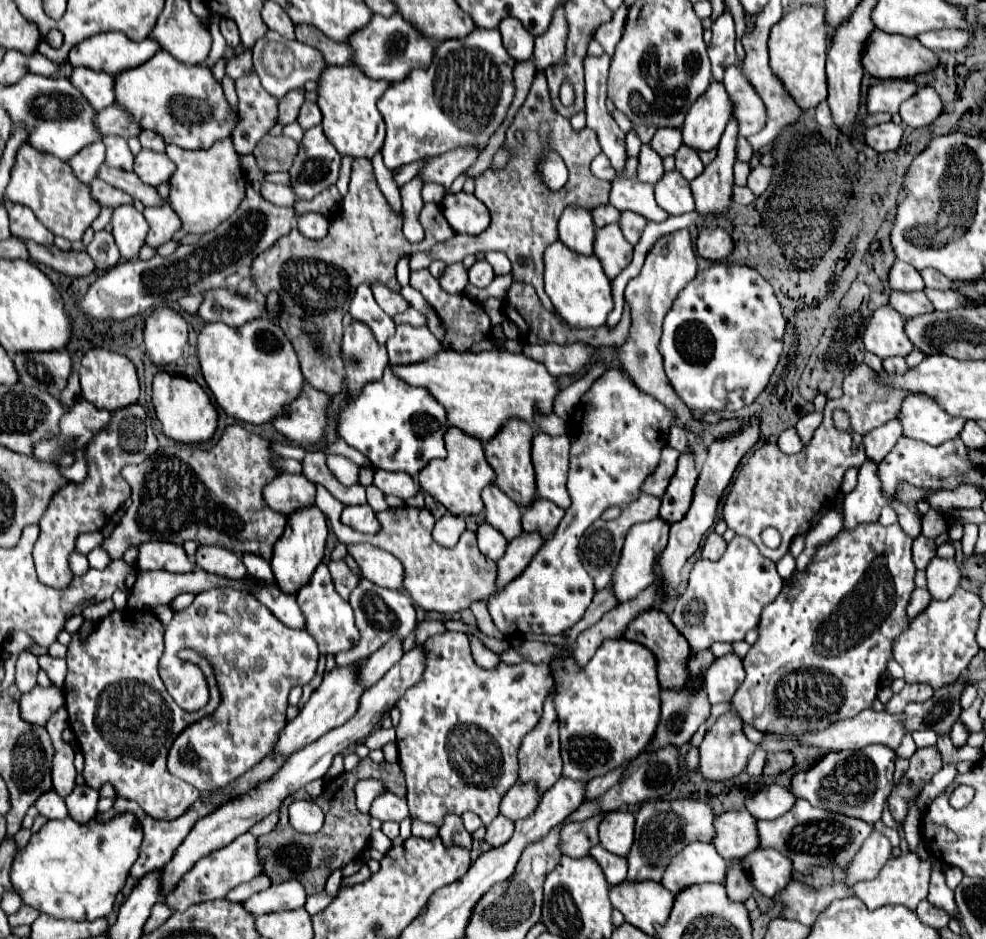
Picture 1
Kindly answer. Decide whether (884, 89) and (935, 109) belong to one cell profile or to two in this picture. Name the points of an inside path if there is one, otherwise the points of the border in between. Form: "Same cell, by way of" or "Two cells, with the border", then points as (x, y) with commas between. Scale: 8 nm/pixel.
Two cells, with the border (898, 112), (900, 105), (905, 100), (907, 100), (907, 98), (913, 96), (913, 94), (915, 94), (919, 87)

